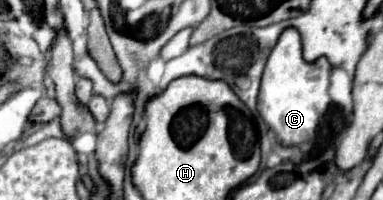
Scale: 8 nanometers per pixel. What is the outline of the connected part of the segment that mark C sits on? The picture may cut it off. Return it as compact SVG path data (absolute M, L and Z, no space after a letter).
M286 27L272 49L262 83L258 93L258 111L268 127L272 127L282 145L302 145L316 135L316 127L330 105L328 95L328 77L330 77L328 59L316 59L316 63L308 63L302 57L300 33L296 27Z

